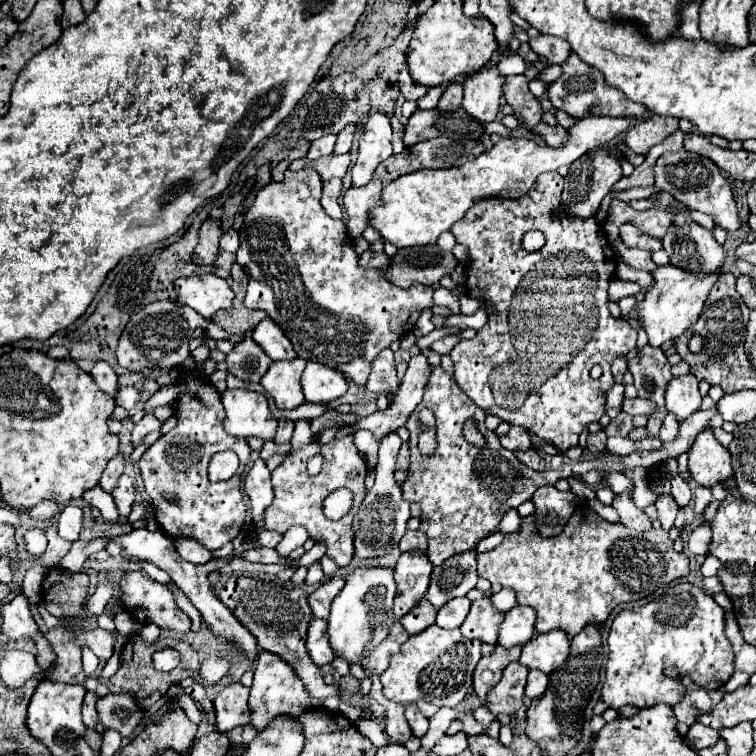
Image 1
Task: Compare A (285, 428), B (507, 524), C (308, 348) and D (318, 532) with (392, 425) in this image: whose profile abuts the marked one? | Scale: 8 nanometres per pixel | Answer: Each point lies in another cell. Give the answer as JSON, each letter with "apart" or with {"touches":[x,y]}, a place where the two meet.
{"A":"apart","B":"apart","C":"apart","D":{"touches":[343,437]}}

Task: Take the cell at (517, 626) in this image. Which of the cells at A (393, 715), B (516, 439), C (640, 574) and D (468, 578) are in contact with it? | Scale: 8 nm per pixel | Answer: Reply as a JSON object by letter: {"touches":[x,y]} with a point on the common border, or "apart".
{"A":"apart","B":"apart","C":{"touches":[534,612]},"D":"apart"}

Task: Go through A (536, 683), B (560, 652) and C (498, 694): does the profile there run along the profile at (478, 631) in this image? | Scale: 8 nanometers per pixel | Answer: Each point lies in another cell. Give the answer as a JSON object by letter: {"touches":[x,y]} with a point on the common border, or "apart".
{"A":"apart","B":"apart","C":"apart"}

